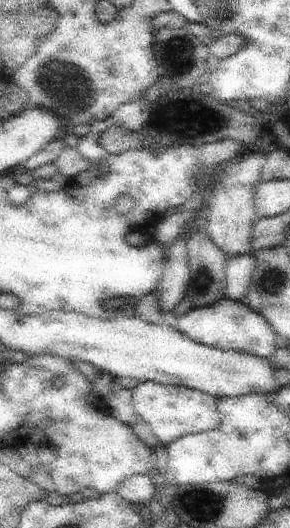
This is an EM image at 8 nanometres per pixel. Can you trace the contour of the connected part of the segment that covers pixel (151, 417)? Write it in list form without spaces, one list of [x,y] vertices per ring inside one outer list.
[[[147,380],[133,390],[134,410],[165,446],[184,435],[206,432],[219,427],[220,413],[217,400],[214,395],[201,390]]]

